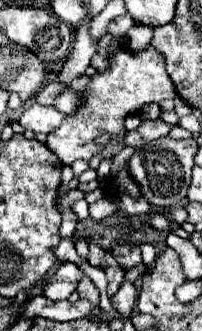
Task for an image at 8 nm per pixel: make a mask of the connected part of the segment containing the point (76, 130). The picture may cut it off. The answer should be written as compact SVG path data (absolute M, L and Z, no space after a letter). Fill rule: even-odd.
M148 45L148 49L140 53L132 53L128 49L122 49L114 57L110 57L110 69L106 73L96 73L84 93L84 105L70 115L54 133L48 135L46 145L52 147L52 151L58 155L58 159L64 165L70 165L78 159L92 159L92 155L100 153L102 157L116 155L124 147L124 119L128 115L134 115L140 111L146 103L158 103L164 99L176 97L176 87L170 79L170 75L164 69L164 57ZM102 133L110 133L114 141L106 147L96 145L94 139Z

